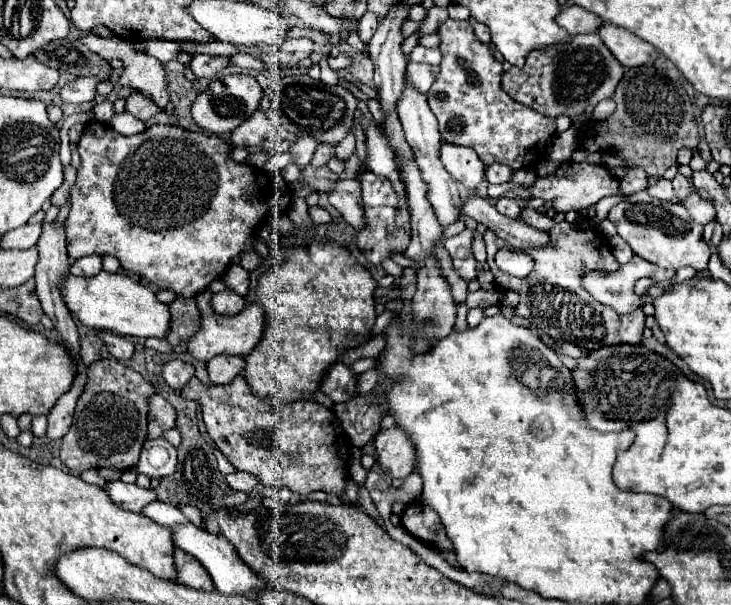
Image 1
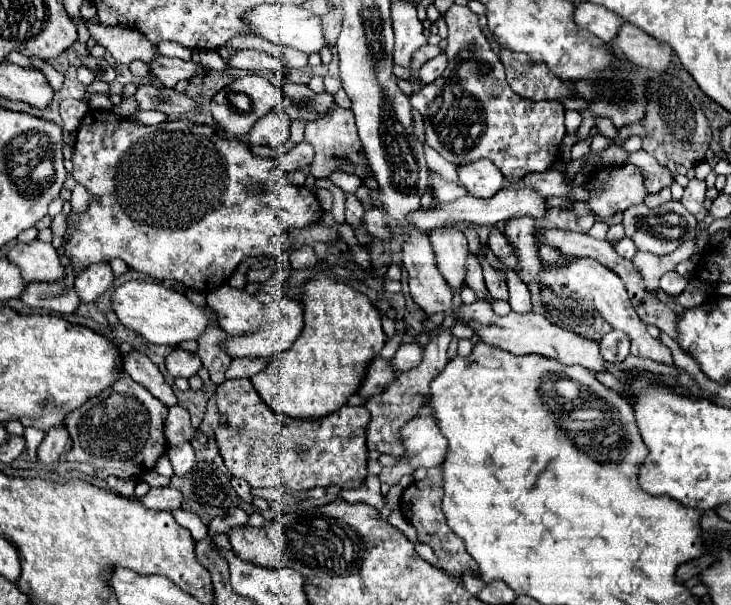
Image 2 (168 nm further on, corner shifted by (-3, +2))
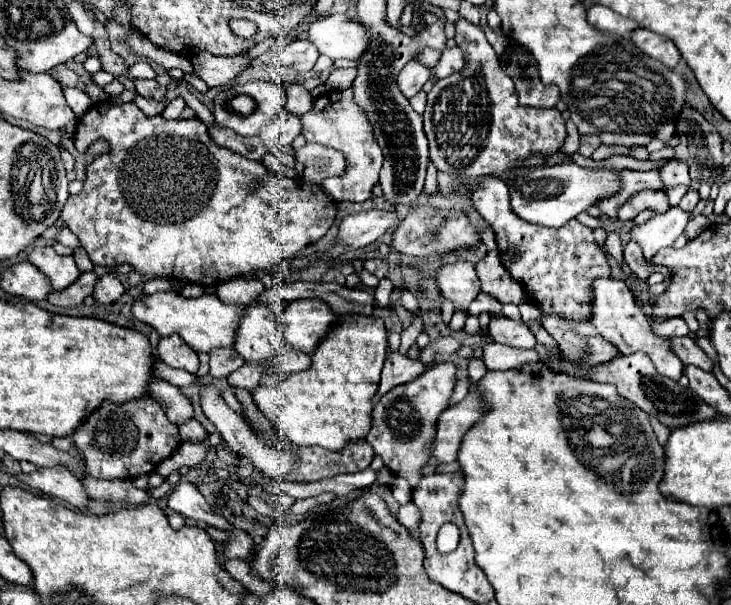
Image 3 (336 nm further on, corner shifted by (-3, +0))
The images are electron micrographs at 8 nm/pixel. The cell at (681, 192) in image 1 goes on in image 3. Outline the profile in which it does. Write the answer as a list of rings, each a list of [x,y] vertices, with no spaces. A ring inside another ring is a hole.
[[[691,188],[691,190],[689,190],[689,192],[683,196],[683,200],[679,202],[679,208],[687,210],[687,212],[693,212],[693,208],[697,206],[697,202],[699,202],[699,192]]]

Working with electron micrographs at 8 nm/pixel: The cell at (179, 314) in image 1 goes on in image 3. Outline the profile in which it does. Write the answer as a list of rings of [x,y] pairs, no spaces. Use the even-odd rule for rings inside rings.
[[[213,348],[209,352],[209,376],[213,378],[225,378],[243,364],[245,360],[233,348]]]

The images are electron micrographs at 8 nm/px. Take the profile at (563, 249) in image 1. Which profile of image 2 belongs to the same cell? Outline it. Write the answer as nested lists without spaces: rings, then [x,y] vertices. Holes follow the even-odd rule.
[[[579,258],[571,266],[565,266],[565,268],[543,266],[543,282],[547,282],[547,286],[543,288],[543,298],[547,298],[547,306],[551,306],[551,314],[555,314],[555,324],[559,324],[561,328],[575,330],[577,334],[583,334],[583,336],[595,338],[595,340],[601,340],[609,330],[623,330],[631,338],[633,356],[645,356],[645,358],[651,358],[651,360],[655,360],[659,364],[667,364],[667,366],[673,364],[671,350],[661,340],[651,338],[647,332],[647,326],[643,326],[643,322],[639,322],[639,316],[635,314],[635,308],[631,306],[623,280],[613,270],[607,270],[603,264],[599,264],[591,258]]]

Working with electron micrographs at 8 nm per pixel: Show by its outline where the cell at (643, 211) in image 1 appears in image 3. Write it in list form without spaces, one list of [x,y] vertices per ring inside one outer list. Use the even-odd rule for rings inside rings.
[[[679,206],[669,208],[663,214],[651,216],[645,224],[633,224],[631,240],[635,240],[645,258],[653,258],[661,248],[673,246],[673,242],[683,236],[683,230],[689,222],[689,212],[683,212]]]

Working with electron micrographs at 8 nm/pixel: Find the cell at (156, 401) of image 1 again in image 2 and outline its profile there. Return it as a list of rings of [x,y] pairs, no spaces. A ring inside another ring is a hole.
[[[181,406],[169,408],[167,422],[165,422],[165,436],[167,436],[169,446],[179,446],[193,440],[203,442],[203,434],[191,426],[189,412]]]

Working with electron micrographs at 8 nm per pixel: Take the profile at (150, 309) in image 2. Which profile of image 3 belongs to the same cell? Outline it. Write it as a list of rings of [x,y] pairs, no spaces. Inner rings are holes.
[[[157,292],[133,302],[133,318],[149,324],[161,338],[179,334],[195,352],[209,352],[213,348],[225,348],[233,344],[237,322],[245,306],[223,304],[215,294],[203,294],[199,298],[185,298],[177,292]]]

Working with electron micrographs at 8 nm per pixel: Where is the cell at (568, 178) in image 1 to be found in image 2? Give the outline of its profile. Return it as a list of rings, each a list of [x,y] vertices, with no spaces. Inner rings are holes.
[[[625,164],[601,170],[607,170],[607,182],[603,184],[603,188],[597,188],[589,198],[589,206],[593,208],[595,216],[605,218],[617,212],[625,212],[629,206],[643,204],[649,192],[643,184],[643,174],[637,166]]]

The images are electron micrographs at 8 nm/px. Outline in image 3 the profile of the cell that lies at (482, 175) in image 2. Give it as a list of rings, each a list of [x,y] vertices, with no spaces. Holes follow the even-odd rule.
[[[481,176],[477,180],[477,184],[473,186],[471,196],[473,196],[471,200],[473,200],[477,212],[491,224],[491,228],[497,234],[497,246],[499,246],[505,268],[511,272],[511,276],[515,280],[519,280],[523,284],[523,288],[533,296],[533,300],[543,304],[545,312],[559,312],[561,316],[571,318],[571,320],[589,320],[589,316],[591,316],[591,282],[593,282],[593,278],[611,274],[605,252],[595,244],[593,230],[583,226],[577,220],[569,220],[563,228],[547,228],[547,226],[523,222],[521,218],[517,218],[511,212],[507,184],[503,178],[497,178],[497,176],[485,176],[485,178]]]

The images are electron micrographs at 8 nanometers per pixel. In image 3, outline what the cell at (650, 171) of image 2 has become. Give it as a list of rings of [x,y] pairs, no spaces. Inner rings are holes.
[[[671,160],[665,166],[661,166],[659,176],[661,176],[661,182],[663,182],[665,188],[673,188],[677,184],[685,184],[685,186],[691,184],[689,168],[681,160]]]

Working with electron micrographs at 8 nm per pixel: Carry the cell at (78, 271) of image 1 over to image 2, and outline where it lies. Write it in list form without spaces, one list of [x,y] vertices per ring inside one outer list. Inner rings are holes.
[[[101,262],[95,266],[89,266],[87,270],[83,270],[77,280],[75,280],[75,288],[79,290],[79,298],[81,302],[93,302],[95,298],[99,298],[101,294],[105,294],[111,284],[113,284],[115,276],[109,264]]]

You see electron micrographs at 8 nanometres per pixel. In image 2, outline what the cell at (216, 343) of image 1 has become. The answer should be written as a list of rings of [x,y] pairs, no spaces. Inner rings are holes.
[[[283,296],[277,302],[265,306],[265,324],[261,326],[259,332],[253,332],[247,336],[237,336],[237,338],[227,336],[225,350],[231,356],[251,356],[251,358],[253,356],[265,356],[265,358],[279,356],[291,348],[291,344],[297,340],[301,330],[303,330],[303,304],[295,298]]]

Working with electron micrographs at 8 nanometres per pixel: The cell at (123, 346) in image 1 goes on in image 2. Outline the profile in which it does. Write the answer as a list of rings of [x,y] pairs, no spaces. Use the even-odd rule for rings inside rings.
[[[129,352],[123,356],[123,370],[141,386],[145,386],[165,406],[177,406],[177,396],[169,384],[165,384],[159,368],[141,352]]]

